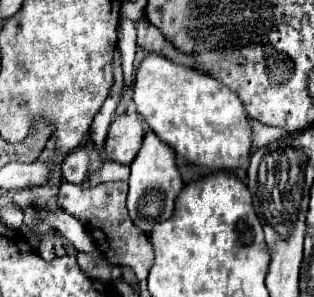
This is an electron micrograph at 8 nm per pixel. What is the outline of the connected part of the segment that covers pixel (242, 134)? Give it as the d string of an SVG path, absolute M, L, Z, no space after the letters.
M148 55L134 79L134 103L156 137L174 149L176 155L186 157L190 163L208 169L238 169L242 157L252 155L252 119L246 115L242 101L228 87L214 77L204 75L186 65L176 65L160 55Z

